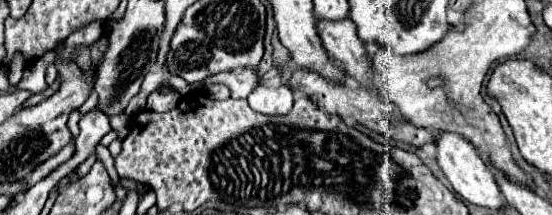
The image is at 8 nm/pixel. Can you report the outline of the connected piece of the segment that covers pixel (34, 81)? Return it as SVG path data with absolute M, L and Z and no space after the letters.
M48 52L44 56L44 62L40 62L40 58L36 62L30 62L24 68L22 82L20 82L20 86L16 86L16 90L28 90L32 94L42 94L48 88L48 84L44 80L44 72L46 72L46 66L52 62L54 62L54 52Z

